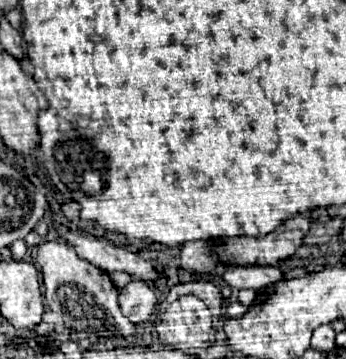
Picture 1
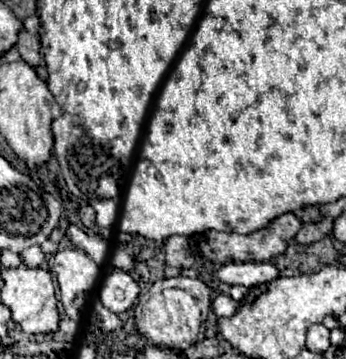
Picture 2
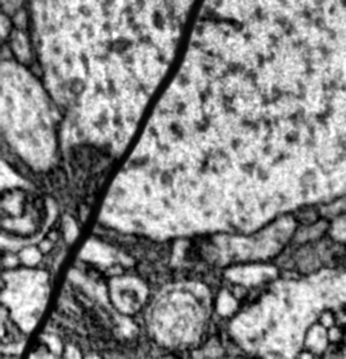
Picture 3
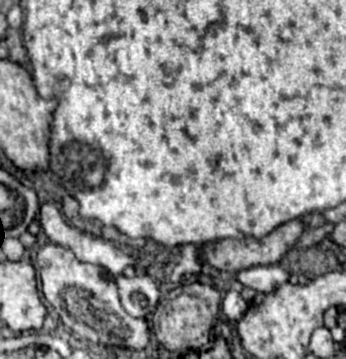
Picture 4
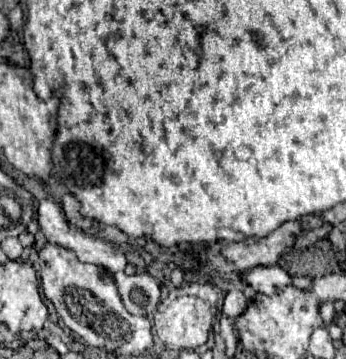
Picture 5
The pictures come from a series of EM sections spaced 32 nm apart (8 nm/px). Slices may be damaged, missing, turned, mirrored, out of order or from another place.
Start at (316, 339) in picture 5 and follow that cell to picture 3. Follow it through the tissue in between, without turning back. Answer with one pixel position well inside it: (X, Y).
(317, 342)

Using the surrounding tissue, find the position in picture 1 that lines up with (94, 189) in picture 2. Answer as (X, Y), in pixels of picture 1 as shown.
(79, 183)

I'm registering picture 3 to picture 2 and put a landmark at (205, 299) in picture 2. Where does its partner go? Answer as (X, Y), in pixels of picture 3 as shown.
(209, 301)

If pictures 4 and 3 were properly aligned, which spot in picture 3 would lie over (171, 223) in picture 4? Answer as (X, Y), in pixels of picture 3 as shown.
(162, 219)

